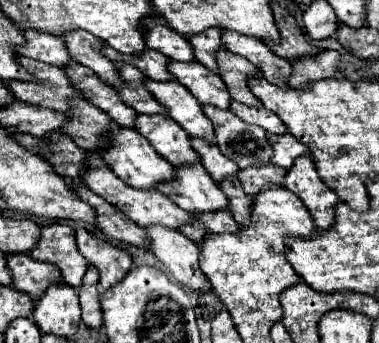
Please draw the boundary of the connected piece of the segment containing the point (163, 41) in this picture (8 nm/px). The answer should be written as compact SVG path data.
M146 17L144 29L146 29L146 45L150 49L160 51L174 61L196 61L190 41L172 27L160 25L158 19L154 17Z

